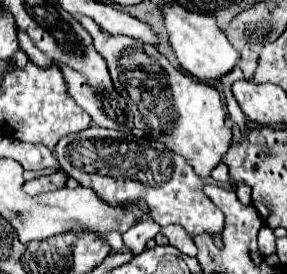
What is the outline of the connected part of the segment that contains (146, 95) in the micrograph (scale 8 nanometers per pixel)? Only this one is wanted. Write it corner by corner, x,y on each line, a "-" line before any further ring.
82,16
80,22
92,34
96,50
106,58
114,86
132,110
136,130
148,140
162,142
174,154
184,156
196,174
206,180
232,144
232,130
226,126
226,112
218,90
180,72
152,44
128,36
102,36
90,18

